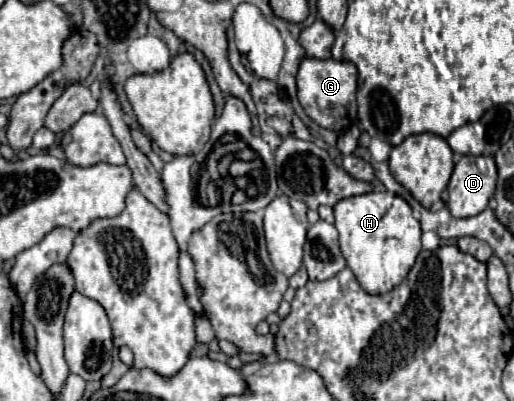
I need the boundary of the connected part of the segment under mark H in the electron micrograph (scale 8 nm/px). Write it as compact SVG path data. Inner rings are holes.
M388 191L364 193L342 199L334 205L336 229L340 233L340 251L346 259L346 267L354 273L360 287L370 295L388 293L394 289L414 265L420 245L420 225L412 215L410 205Z

